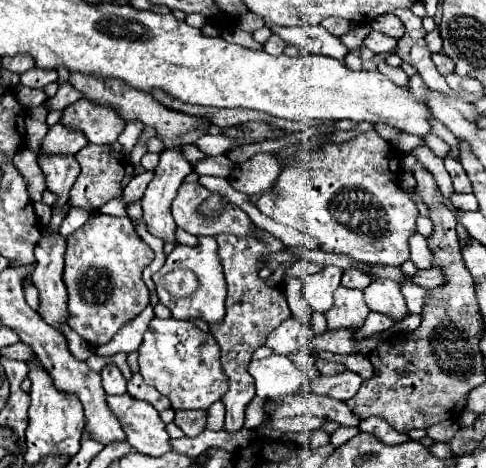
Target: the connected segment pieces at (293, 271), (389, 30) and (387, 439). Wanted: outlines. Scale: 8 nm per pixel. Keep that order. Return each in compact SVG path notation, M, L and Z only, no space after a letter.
M296 261L288 271L286 271L286 275L288 277L308 277L310 273L316 273L316 271L320 271L322 267L318 267L318 265L314 265L312 261Z
M380 15L380 17L376 17L372 21L372 29L380 31L380 33L386 33L386 35L390 35L394 39L400 39L404 35L404 25L396 15Z
M370 417L370 419L360 421L358 429L364 431L364 433L374 435L374 437L376 437L380 443L384 443L384 445L400 445L400 443L408 441L408 435L394 431L394 429L392 429L384 419L380 419L380 417Z

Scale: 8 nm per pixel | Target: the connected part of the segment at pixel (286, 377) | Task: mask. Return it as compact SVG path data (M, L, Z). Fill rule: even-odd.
M272 355L252 361L248 371L256 383L256 395L262 399L296 393L306 381L304 373L286 355Z

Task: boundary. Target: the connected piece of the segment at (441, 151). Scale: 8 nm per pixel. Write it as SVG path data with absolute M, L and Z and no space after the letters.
M428 133L428 135L424 137L424 141L426 141L426 147L430 147L438 157L444 157L444 155L448 153L448 149L450 149L440 137L436 137L436 135L432 135L432 133Z

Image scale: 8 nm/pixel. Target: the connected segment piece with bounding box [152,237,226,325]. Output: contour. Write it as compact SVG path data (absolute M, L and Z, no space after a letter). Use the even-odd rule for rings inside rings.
M198 237L198 245L196 247L186 247L180 245L176 247L168 257L164 267L158 273L154 273L154 283L156 283L156 293L160 303L164 303L174 319L186 319L186 321L194 321L194 319L202 319L206 323L212 325L220 325L224 321L224 299L226 299L226 287L224 287L224 277L220 271L220 259L216 255L216 239L214 237ZM176 267L184 267L196 273L198 281L200 281L200 289L190 295L190 297L172 297L164 291L164 287L160 285L160 271L172 271Z

